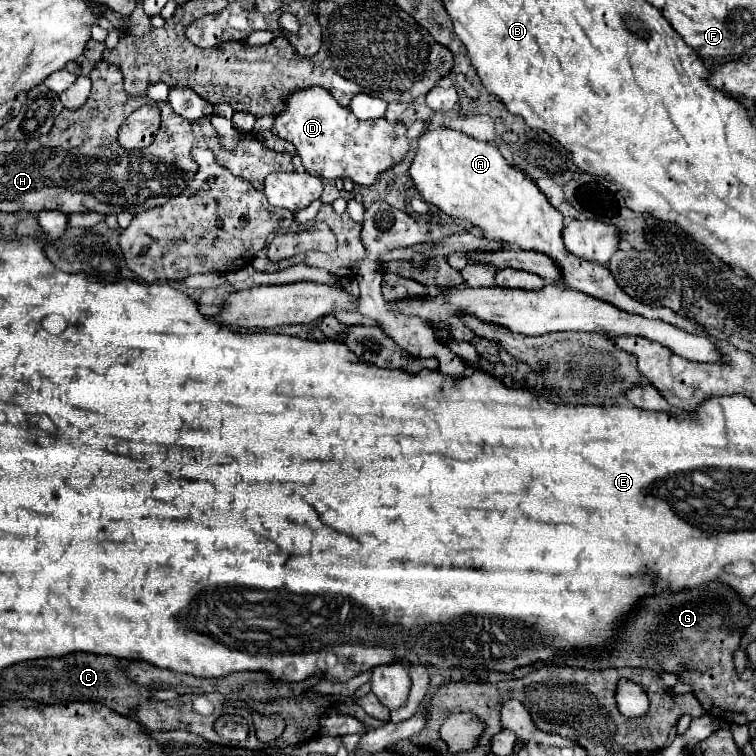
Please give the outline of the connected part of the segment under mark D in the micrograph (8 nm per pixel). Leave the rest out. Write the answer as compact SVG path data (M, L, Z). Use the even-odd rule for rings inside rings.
M306 87L286 97L284 109L274 117L274 133L296 147L308 173L324 179L352 179L370 185L376 177L400 161L410 149L404 125L392 125L384 117L360 121L340 107L324 87Z

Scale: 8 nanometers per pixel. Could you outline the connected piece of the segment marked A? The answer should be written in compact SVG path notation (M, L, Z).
M450 127L426 129L418 139L418 151L410 165L410 177L416 185L418 195L426 203L436 205L440 211L454 219L470 221L474 227L482 231L486 239L496 239L516 249L534 249L556 259L558 265L562 267L562 283L566 287L608 301L628 313L636 315L640 313L650 319L662 319L692 333L704 331L704 327L700 327L696 321L684 319L674 311L636 303L636 299L624 295L624 291L616 287L608 267L572 255L562 243L564 227L562 213L548 203L546 195L534 183L526 181L522 173L518 173L514 167L506 163L506 159L502 157L500 149L494 143L478 141Z

